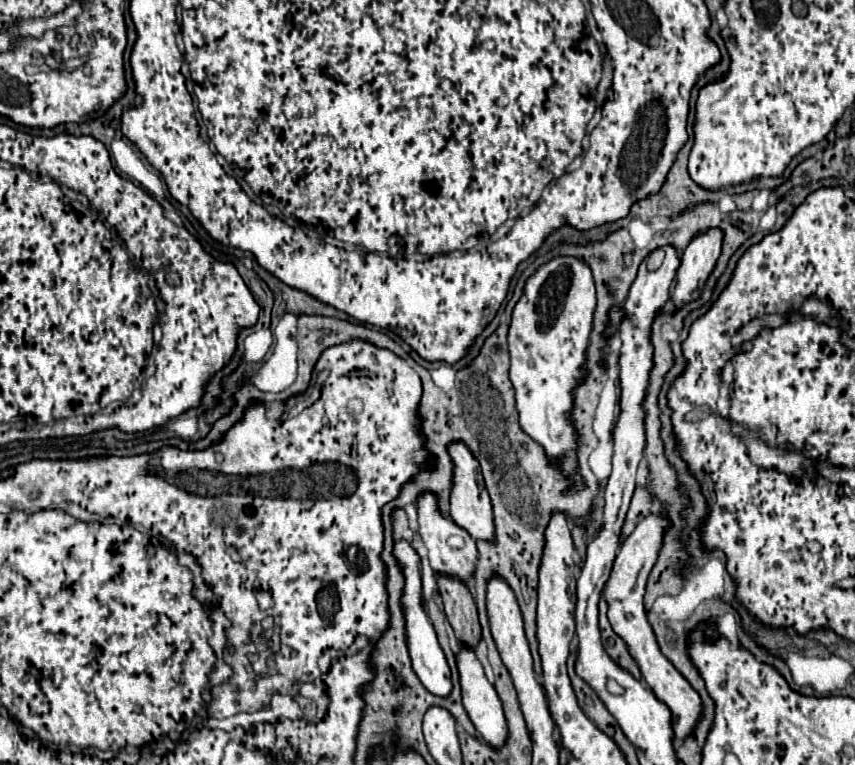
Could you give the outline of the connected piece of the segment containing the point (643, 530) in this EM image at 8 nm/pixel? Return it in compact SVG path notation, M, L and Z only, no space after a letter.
M649 514L637 524L635 532L623 542L623 546L617 552L617 558L611 568L611 576L603 588L603 598L607 600L609 606L607 618L613 632L625 642L647 686L655 692L659 700L665 700L665 704L669 704L673 712L673 730L677 732L677 744L681 744L681 740L685 740L685 736L693 732L693 724L697 724L697 716L701 716L701 698L697 696L697 692L693 692L691 684L673 668L673 664L669 664L669 660L661 656L661 650L657 646L655 634L647 622L647 614L643 608L647 576L653 564L657 562L659 550L663 546L663 534L667 532L667 528L669 528L669 520L661 514Z

